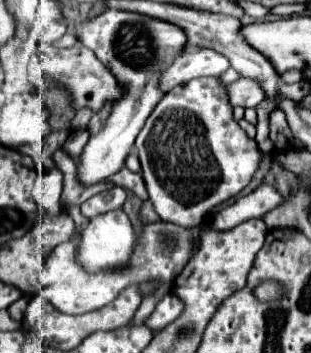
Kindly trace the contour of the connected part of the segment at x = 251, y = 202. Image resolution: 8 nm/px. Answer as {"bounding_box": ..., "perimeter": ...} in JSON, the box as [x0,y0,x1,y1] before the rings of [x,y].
{"bounding_box":[209,184,283,232],"perimeter":[[[263,184],[249,196],[243,196],[231,206],[219,210],[215,218],[209,222],[209,228],[217,232],[225,232],[249,218],[263,218],[267,212],[271,212],[281,204],[283,204],[283,196],[279,194],[279,190],[269,184]]]}

